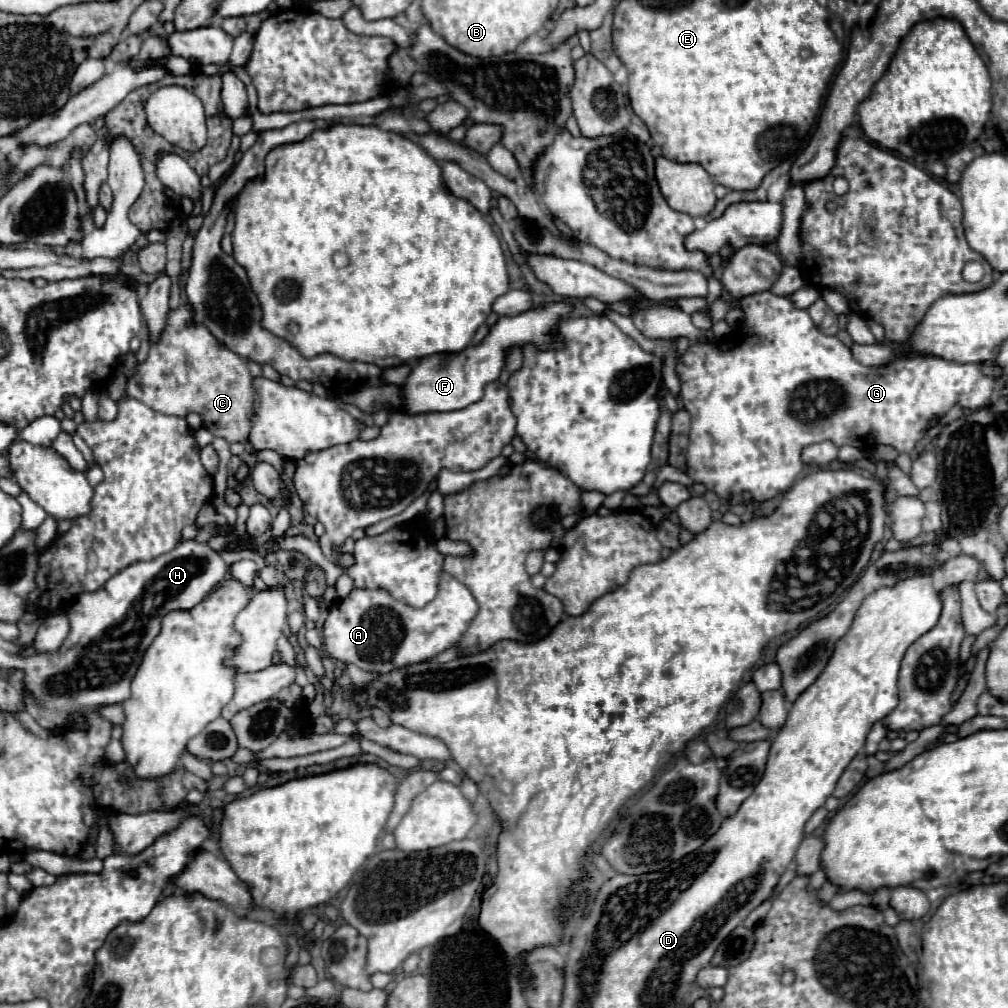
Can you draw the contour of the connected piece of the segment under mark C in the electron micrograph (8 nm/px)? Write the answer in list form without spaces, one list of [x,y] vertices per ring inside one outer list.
[[[187,301],[177,309],[169,309],[161,343],[151,343],[147,359],[127,379],[127,395],[163,415],[187,415],[195,411],[203,417],[205,429],[215,437],[223,437],[229,443],[247,441],[255,395],[247,361],[223,343],[217,343],[203,323],[193,323],[193,307]]]

